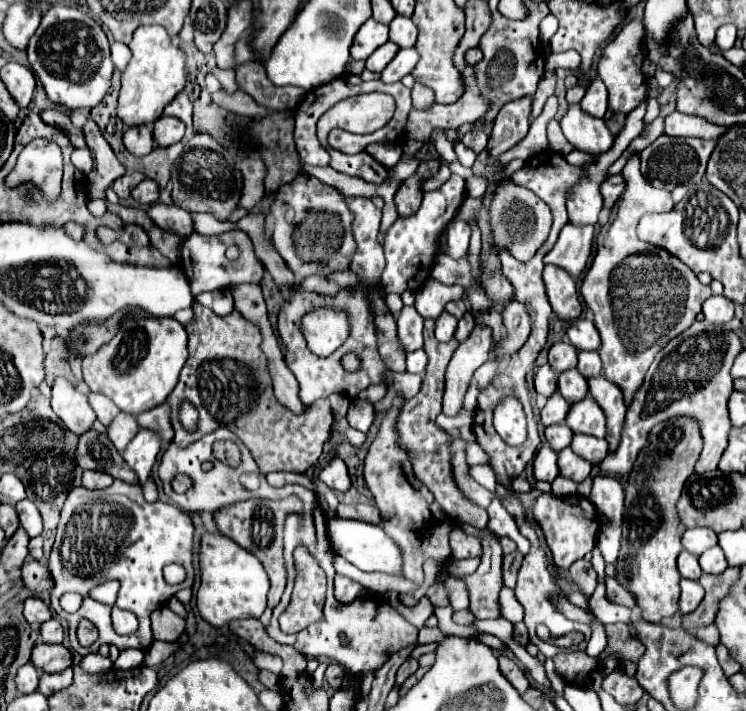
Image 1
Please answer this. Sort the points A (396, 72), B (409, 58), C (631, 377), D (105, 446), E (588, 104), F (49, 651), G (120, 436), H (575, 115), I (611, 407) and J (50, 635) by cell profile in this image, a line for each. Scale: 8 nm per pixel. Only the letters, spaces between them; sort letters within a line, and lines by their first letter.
A B
C
D
E
F
G
H
I
J

